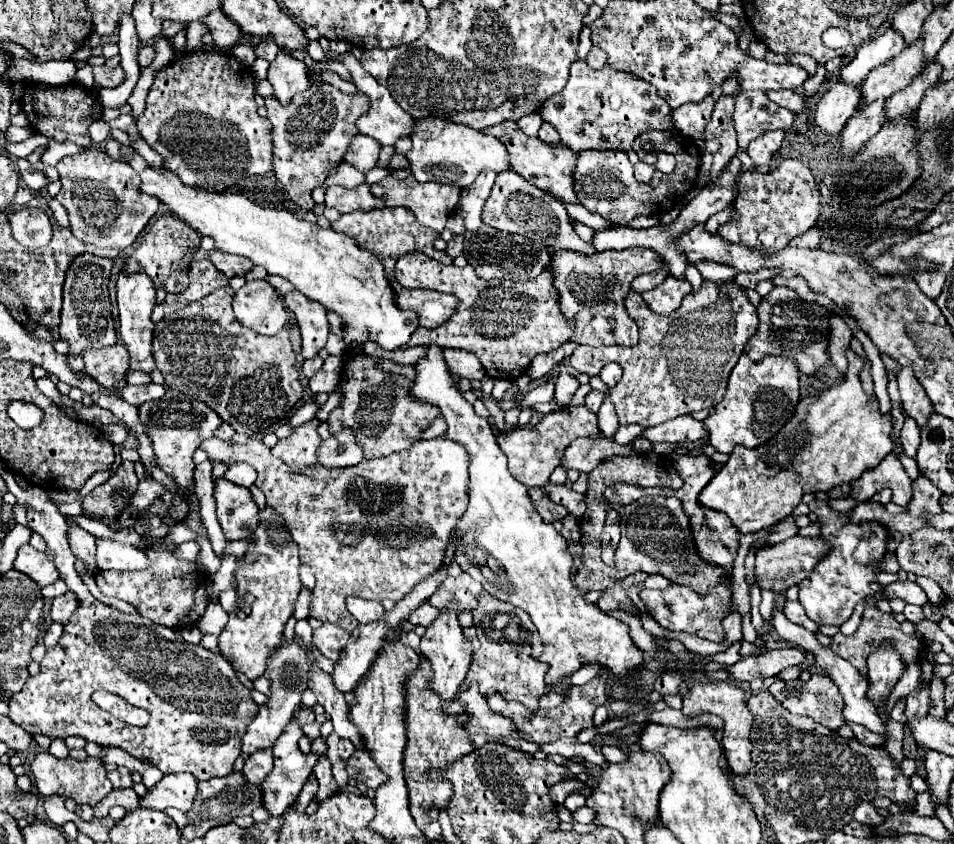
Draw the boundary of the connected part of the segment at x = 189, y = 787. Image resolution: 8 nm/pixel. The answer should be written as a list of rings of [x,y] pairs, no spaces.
[[[189,772],[185,774],[165,774],[161,782],[149,790],[147,796],[141,798],[143,808],[157,808],[165,810],[169,806],[179,808],[183,812],[191,810],[191,804],[195,800],[197,792],[197,780]]]

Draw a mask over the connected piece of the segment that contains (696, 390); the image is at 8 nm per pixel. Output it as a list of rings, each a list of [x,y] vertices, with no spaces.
[[[703,280],[701,288],[687,294],[683,298],[683,304],[671,316],[659,316],[651,312],[651,308],[647,308],[641,294],[633,290],[627,294],[625,308],[627,308],[627,314],[639,326],[637,346],[633,348],[623,348],[619,344],[599,346],[599,348],[577,346],[569,360],[577,372],[585,372],[589,376],[597,374],[607,362],[617,362],[623,368],[623,378],[611,388],[609,398],[615,404],[619,424],[641,424],[643,428],[657,426],[661,422],[667,422],[683,414],[691,414],[695,410],[713,408],[723,398],[729,372],[737,364],[741,352],[745,350],[747,340],[755,334],[755,328],[759,324],[755,306],[749,302],[745,288],[741,288],[735,280],[727,280],[727,282]]]

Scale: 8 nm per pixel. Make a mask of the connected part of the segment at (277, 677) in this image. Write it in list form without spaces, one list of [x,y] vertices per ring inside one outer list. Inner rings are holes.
[[[295,640],[283,642],[279,644],[279,648],[275,648],[275,652],[271,652],[271,660],[267,660],[267,672],[265,672],[265,678],[269,678],[271,682],[271,694],[267,696],[267,702],[259,706],[257,716],[253,718],[253,722],[249,724],[243,736],[243,746],[241,746],[243,754],[253,754],[255,750],[273,746],[273,742],[289,724],[295,708],[301,704],[301,694],[307,690],[311,672],[313,672],[313,664],[309,662],[309,654]]]

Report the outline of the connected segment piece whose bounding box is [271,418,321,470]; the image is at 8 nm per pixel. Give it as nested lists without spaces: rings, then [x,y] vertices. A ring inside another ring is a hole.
[[[311,418],[309,422],[301,424],[299,428],[293,430],[293,434],[285,440],[279,440],[271,452],[279,456],[285,464],[289,464],[295,470],[303,470],[309,464],[315,464],[317,456],[317,446],[321,444],[321,436],[317,432],[319,420]]]

